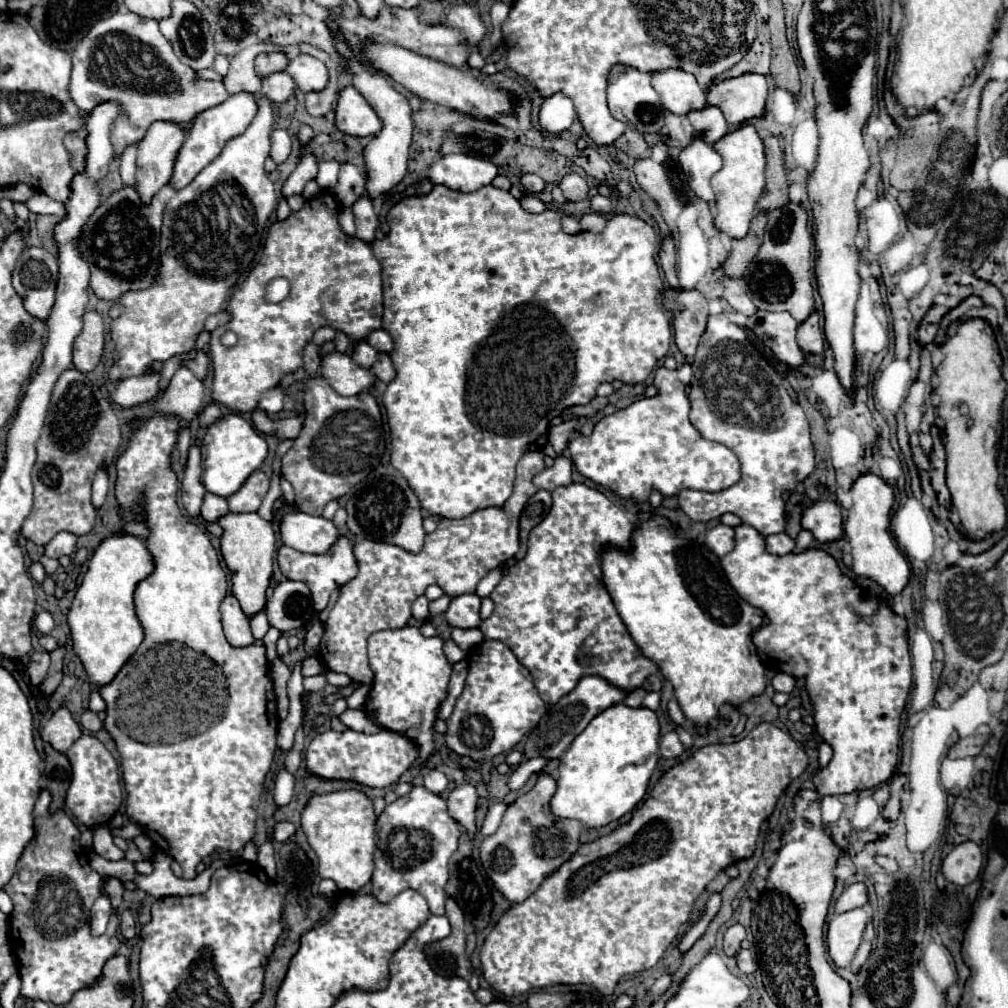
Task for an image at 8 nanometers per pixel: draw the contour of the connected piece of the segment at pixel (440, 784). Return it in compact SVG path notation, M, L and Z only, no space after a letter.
M432 769L432 771L428 771L428 773L424 775L424 787L426 787L428 791L432 791L432 793L442 793L442 791L448 787L448 779L446 779L444 773Z

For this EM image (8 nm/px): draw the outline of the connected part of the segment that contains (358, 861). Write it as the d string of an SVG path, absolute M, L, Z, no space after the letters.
M332 791L328 795L316 795L302 811L302 829L308 843L320 859L320 877L332 879L340 891L358 893L372 879L372 855L374 841L374 807L372 801L360 791Z

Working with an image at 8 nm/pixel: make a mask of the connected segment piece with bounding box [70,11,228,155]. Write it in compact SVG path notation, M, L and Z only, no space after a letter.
M114 13L110 19L102 19L102 23L96 23L90 29L90 35L78 43L78 47L72 51L72 79L70 79L70 95L74 103L78 103L82 115L90 111L90 107L96 107L102 103L102 99L118 99L124 107L124 115L118 117L118 123L114 123L114 155L120 155L130 143L142 141L146 129L156 119L170 119L174 123L182 123L186 127L196 113L210 109L214 105L220 105L228 99L228 91L222 81L196 81L194 69L186 67L172 51L170 43L158 29L158 21L144 19L136 13Z

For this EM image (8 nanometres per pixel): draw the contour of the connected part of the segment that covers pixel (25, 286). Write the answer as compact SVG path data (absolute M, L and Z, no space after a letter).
M28 247L14 267L14 289L24 301L24 309L46 319L50 303L54 303L54 283L58 281L58 263L52 253L42 247Z

